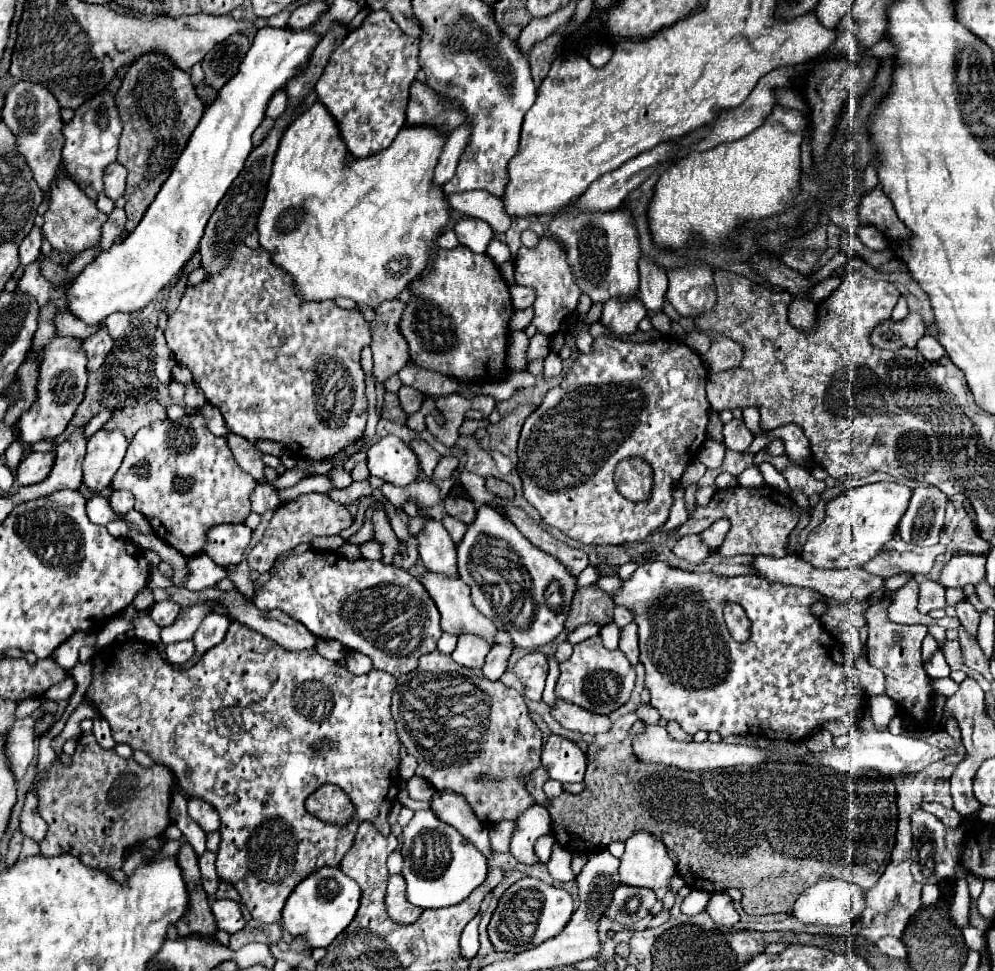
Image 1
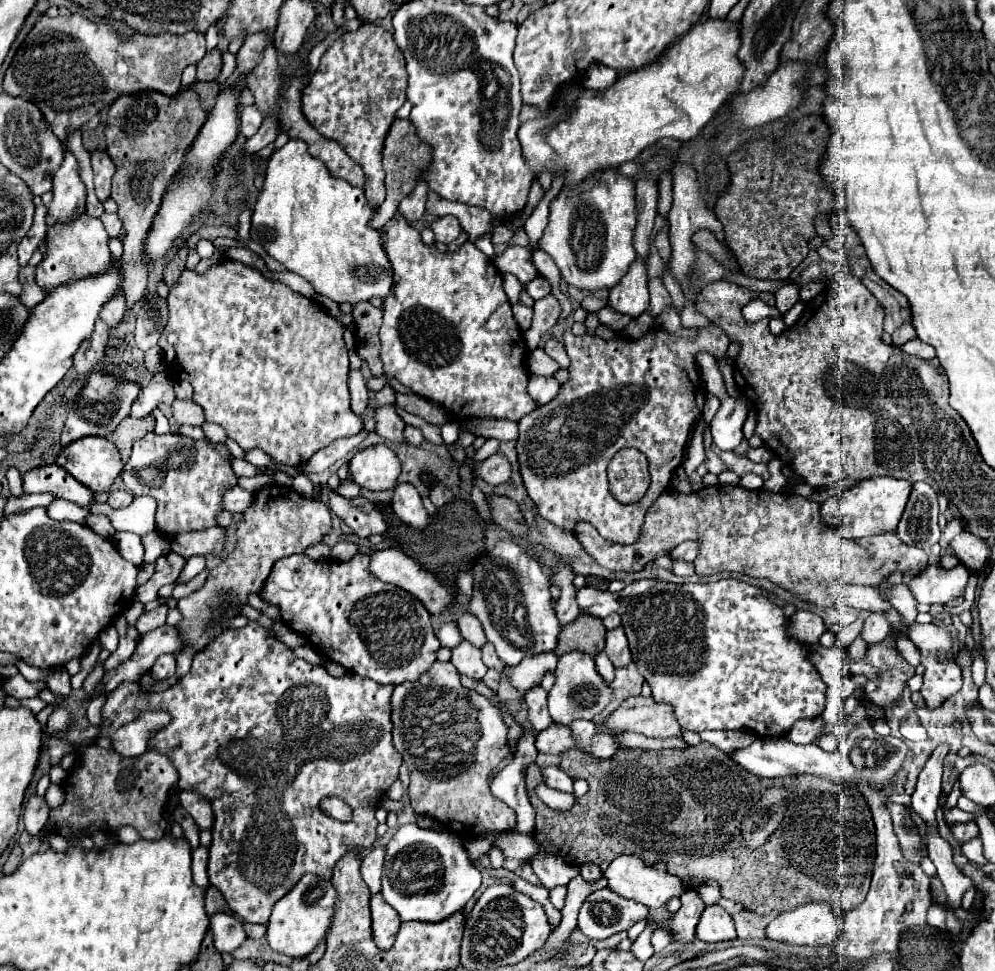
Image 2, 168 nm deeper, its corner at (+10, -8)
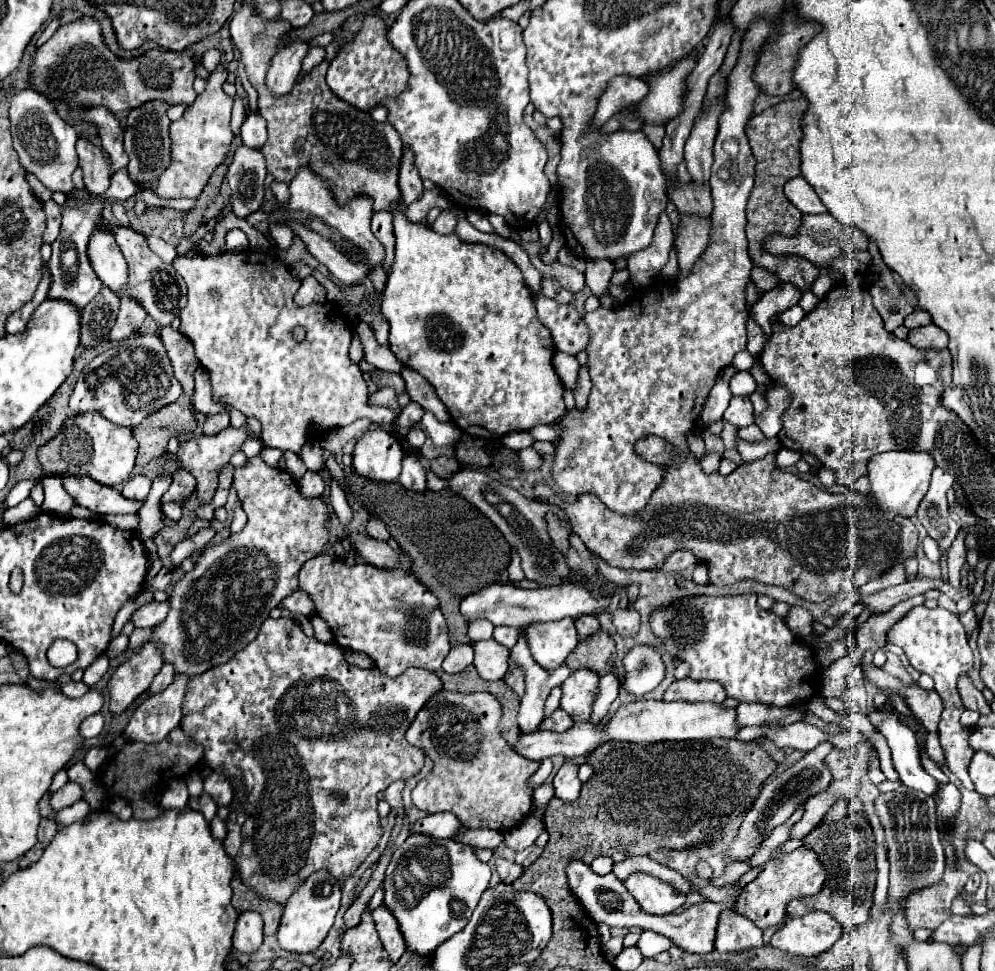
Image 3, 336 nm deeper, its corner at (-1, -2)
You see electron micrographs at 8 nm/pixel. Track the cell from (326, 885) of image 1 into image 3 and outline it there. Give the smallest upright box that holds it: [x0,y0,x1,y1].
[278,872,340,952]

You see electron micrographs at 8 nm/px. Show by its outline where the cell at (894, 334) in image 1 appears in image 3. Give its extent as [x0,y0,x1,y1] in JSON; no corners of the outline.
[904,308,932,330]

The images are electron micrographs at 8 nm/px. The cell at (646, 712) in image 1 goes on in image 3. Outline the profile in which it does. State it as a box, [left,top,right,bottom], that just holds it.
[664,680,728,702]

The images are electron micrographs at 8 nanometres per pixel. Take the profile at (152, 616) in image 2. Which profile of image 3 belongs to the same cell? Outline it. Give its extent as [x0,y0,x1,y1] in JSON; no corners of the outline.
[130,602,170,628]

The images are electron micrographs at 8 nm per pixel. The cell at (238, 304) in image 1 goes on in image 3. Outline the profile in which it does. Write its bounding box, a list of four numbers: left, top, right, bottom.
[172,252,398,452]

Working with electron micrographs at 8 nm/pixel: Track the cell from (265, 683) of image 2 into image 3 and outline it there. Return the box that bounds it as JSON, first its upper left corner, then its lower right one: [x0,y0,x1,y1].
[180,618,444,904]

